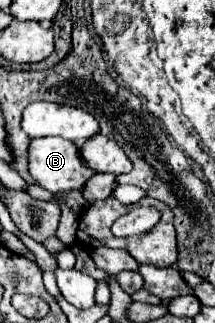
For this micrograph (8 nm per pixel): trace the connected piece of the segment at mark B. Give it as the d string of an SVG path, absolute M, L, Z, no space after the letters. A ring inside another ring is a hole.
M33 138L29 142L29 172L39 186L49 192L67 192L67 190L81 190L83 184L95 174L91 168L85 168L79 150L73 142L65 138Z

